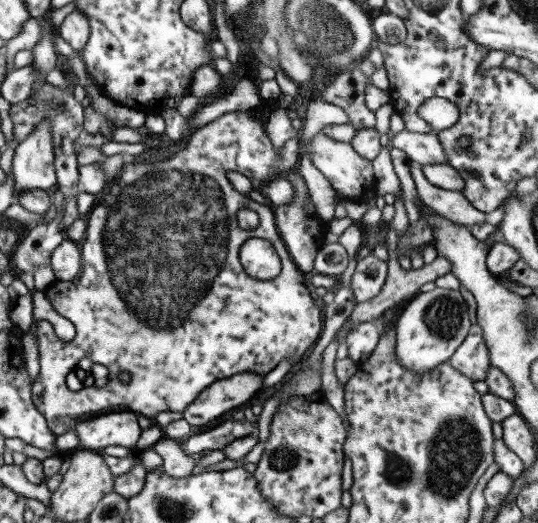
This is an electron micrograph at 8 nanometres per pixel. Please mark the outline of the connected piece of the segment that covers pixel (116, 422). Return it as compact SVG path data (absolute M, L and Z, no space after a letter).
M124 411L101 413L91 420L78 422L74 425L79 439L76 449L102 451L108 445L132 449L142 433L138 418L137 412Z

